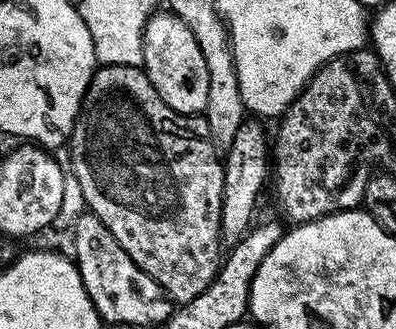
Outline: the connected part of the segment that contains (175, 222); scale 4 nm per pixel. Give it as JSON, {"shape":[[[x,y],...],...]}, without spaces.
{"shape":[[[99,65],[94,72],[94,78],[90,81],[90,88],[86,91],[86,100],[82,104],[82,112],[78,115],[78,121],[74,123],[74,130],[68,136],[68,147],[70,146],[70,166],[74,169],[74,178],[78,181],[78,190],[86,201],[85,209],[97,216],[116,236],[116,244],[128,252],[128,256],[156,284],[160,284],[163,295],[175,304],[191,302],[196,300],[208,290],[215,278],[218,277],[220,269],[220,243],[222,233],[220,232],[220,216],[222,215],[222,169],[223,159],[220,157],[219,147],[215,146],[213,138],[210,137],[210,129],[205,117],[178,114],[172,108],[164,104],[164,100],[156,92],[156,88],[150,82],[145,69],[138,66],[122,65]]]}

